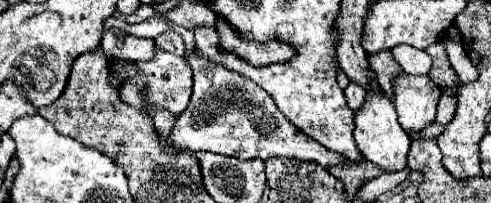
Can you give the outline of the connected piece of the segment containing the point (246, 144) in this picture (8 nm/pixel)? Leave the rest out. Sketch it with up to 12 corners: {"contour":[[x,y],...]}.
{"contour":[[194,56],[170,142],[240,160],[352,160],[280,114],[248,78]]}

